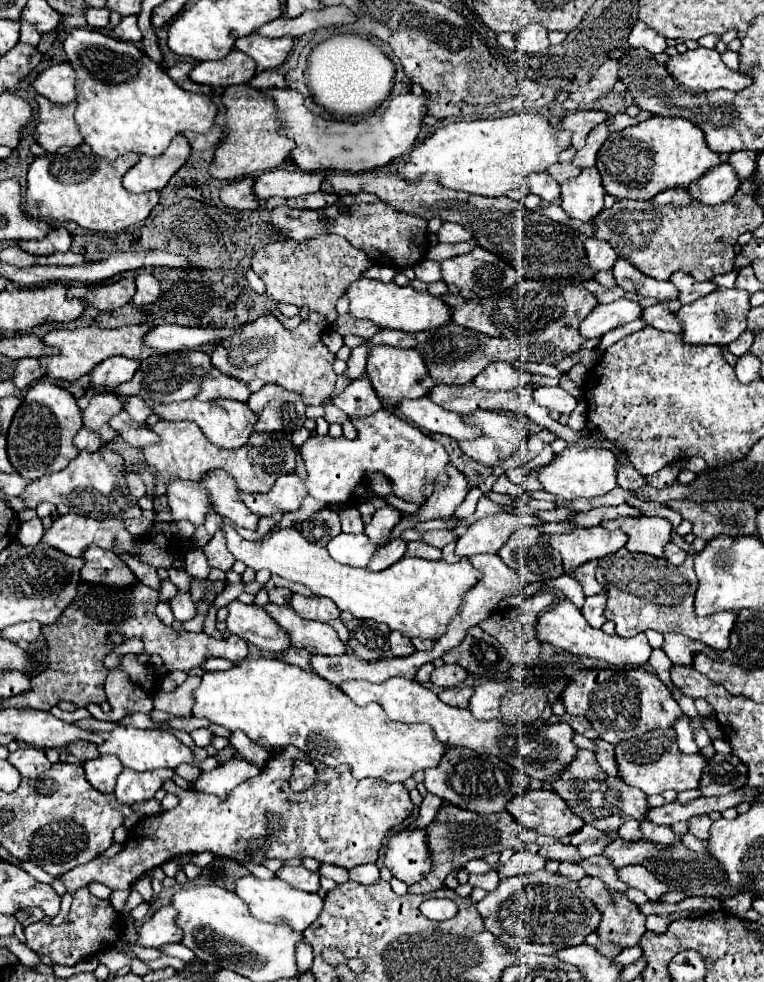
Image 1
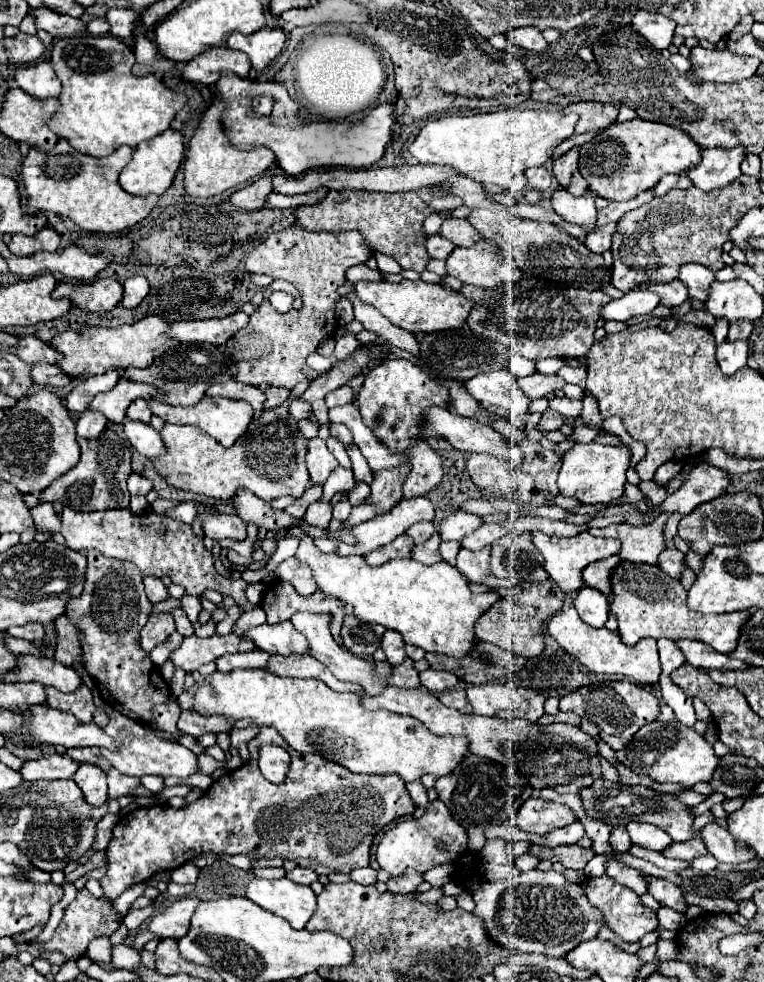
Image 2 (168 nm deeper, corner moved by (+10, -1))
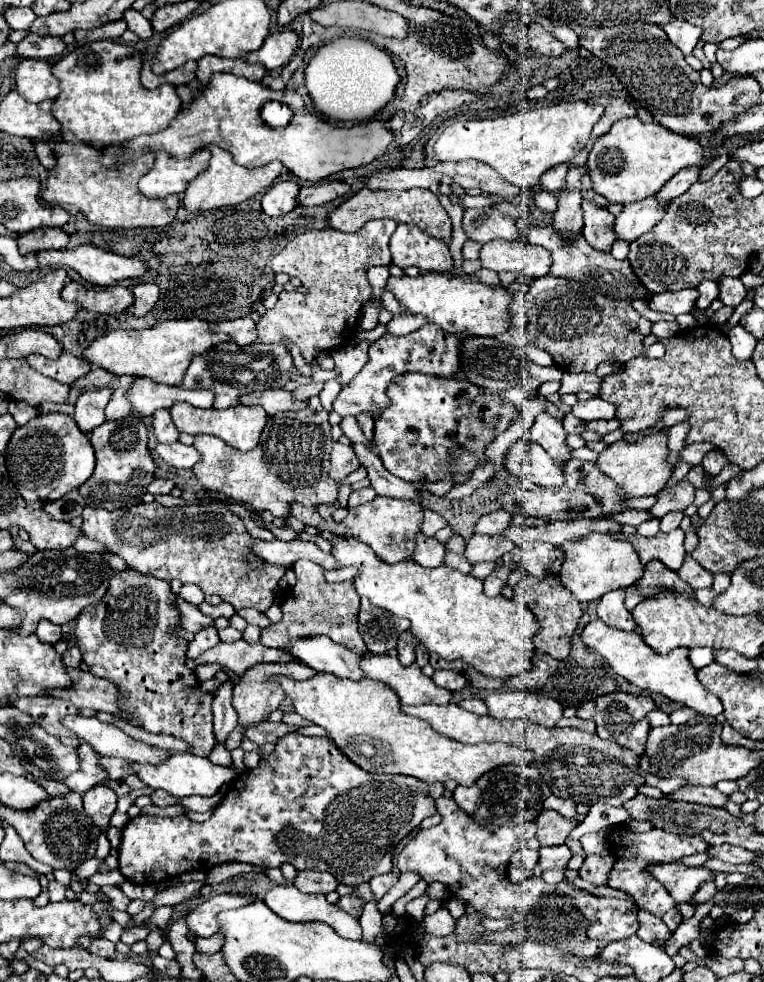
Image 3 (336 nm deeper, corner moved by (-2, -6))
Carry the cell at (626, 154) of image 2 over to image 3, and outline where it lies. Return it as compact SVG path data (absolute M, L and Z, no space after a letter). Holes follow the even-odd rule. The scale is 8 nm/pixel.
M630 117L620 119L606 135L596 139L586 165L590 169L594 191L610 203L626 205L654 195L680 169L700 165L704 157L706 151L696 139L676 135L654 121L642 123L638 117Z

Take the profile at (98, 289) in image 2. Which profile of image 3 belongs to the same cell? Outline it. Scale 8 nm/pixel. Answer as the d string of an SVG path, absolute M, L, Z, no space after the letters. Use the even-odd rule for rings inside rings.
M76 281L66 283L62 289L64 301L74 301L82 309L94 313L122 313L134 303L134 295L130 289L112 285L112 287L90 287Z

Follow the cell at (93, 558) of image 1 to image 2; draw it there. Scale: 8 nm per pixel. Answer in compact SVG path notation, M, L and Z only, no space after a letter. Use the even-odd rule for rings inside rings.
M88 550L88 570L86 570L86 582L84 592L80 598L72 598L66 606L66 614L70 622L80 630L80 648L82 648L82 660L86 666L88 676L96 682L102 698L106 704L110 704L114 710L120 710L120 714L134 718L136 722L152 728L152 732L168 742L178 742L180 734L170 734L164 730L154 728L154 706L164 704L170 698L170 684L162 678L160 672L156 672L156 666L150 660L150 654L142 650L140 646L140 630L144 628L148 616L152 614L154 604L148 602L144 592L144 574L136 570L130 562L120 562L102 556L98 550Z

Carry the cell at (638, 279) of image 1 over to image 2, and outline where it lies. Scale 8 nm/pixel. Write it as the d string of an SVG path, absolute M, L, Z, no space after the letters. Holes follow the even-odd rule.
M672 280L668 284L654 284L654 286L640 286L638 290L650 290L660 294L664 306L680 306L688 300L688 288L684 288L684 282Z

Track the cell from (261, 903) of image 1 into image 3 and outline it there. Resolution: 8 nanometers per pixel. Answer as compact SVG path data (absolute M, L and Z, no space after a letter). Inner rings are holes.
M272 887L264 903L282 919L294 921L294 923L306 923L306 921L322 921L328 923L338 935L346 939L360 939L362 929L356 919L352 919L348 913L340 911L338 907L330 905L322 893L308 895L292 887Z

